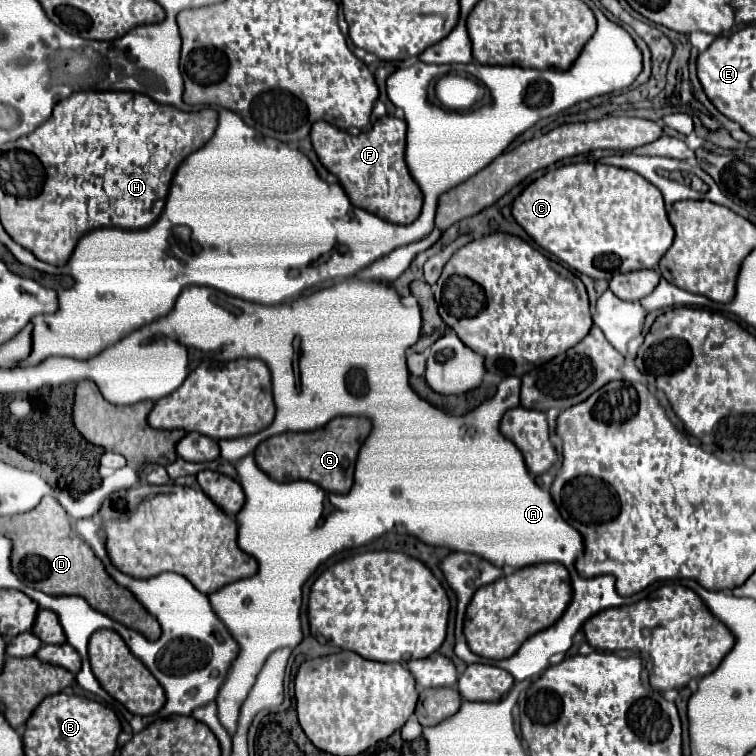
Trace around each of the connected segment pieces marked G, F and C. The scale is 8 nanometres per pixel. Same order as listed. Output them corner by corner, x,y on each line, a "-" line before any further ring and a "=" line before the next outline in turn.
341,416
333,418
319,430
313,432
285,432
279,436
271,436
261,442
253,452
257,466
271,478
279,482
293,480
309,480
319,484
323,490
333,494
347,494
353,486
353,470
361,444
371,432
371,420
361,416
=
383,116
371,126
371,130
359,132
357,136
341,132
331,124
317,122
311,130
311,142
323,166
339,178
349,200
357,208
363,208
391,224
411,224
421,214
423,192
411,178
405,162
405,134
405,120
=
599,162
561,166
537,178
513,202
513,216
541,248
603,280
633,270
657,270
675,236
659,188
633,170

